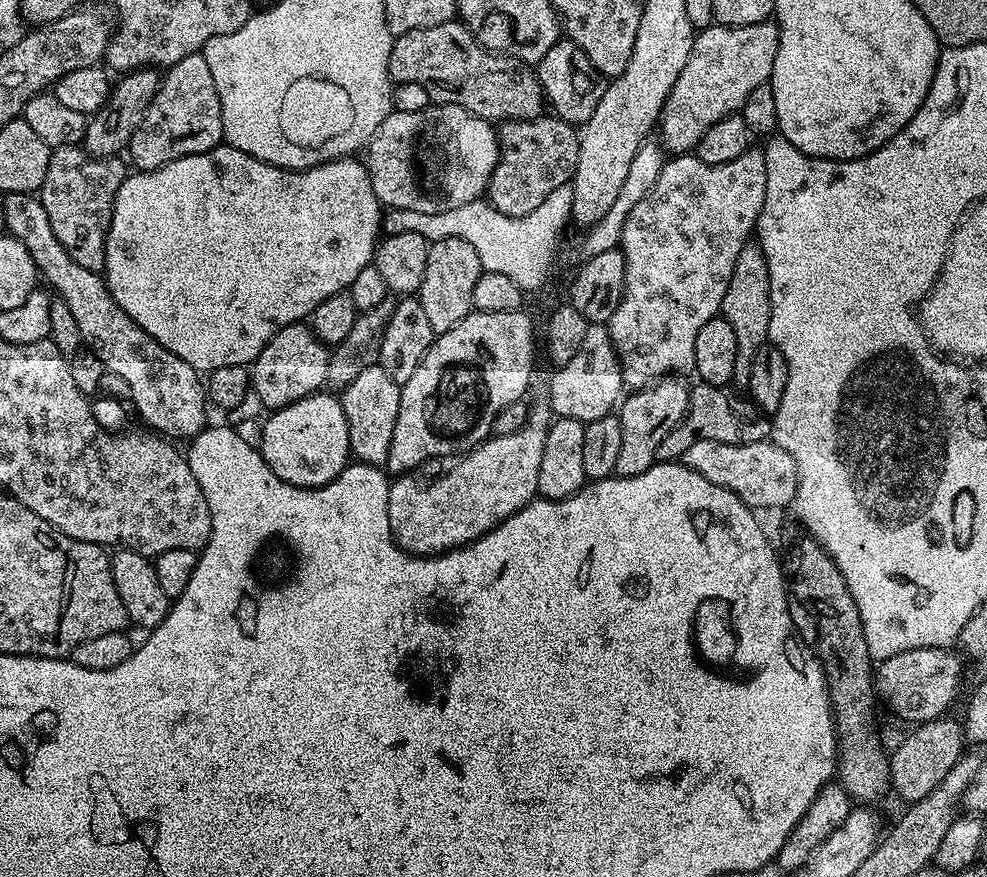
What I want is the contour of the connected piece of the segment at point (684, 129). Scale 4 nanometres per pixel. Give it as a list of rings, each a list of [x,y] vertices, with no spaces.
[[[771,19],[741,28],[713,23],[711,28],[699,29],[692,41],[690,58],[686,58],[686,66],[682,66],[682,74],[678,74],[678,82],[674,82],[660,112],[658,140],[665,153],[691,153],[714,122],[737,115],[746,98],[750,98],[750,90],[758,90],[758,86],[771,81],[779,41],[780,30]]]

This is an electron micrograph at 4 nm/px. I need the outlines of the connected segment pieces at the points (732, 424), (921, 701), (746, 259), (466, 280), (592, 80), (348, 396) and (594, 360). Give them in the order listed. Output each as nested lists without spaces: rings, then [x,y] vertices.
[[[696,382],[691,385],[688,394],[688,414],[681,420],[680,424],[670,435],[661,442],[656,451],[657,457],[672,458],[675,454],[683,454],[686,450],[690,450],[690,446],[694,446],[694,442],[726,442],[727,444],[753,444],[754,442],[762,442],[768,440],[772,434],[771,419],[756,405],[750,398],[745,398],[739,391],[733,390],[731,387],[725,386],[719,388],[713,384]]]
[[[919,648],[879,661],[874,672],[874,688],[879,699],[881,696],[894,715],[912,720],[913,725],[941,719],[947,713],[944,711],[955,702],[964,680],[965,661],[953,652],[948,648]]]
[[[749,242],[742,246],[738,262],[734,262],[734,274],[730,274],[730,286],[726,286],[726,298],[722,298],[720,315],[734,329],[738,342],[738,354],[734,358],[734,374],[731,387],[736,390],[747,389],[750,382],[750,366],[754,366],[754,354],[763,344],[769,343],[768,331],[772,307],[770,306],[770,270],[766,266],[766,254],[759,243]]]
[[[442,238],[429,243],[426,274],[422,274],[418,299],[422,310],[426,310],[426,318],[433,333],[449,332],[474,311],[474,286],[483,272],[485,271],[482,262],[478,262],[478,254],[474,246],[470,246],[470,242],[462,242],[462,238]]]
[[[562,38],[550,46],[550,50],[546,50],[546,58],[535,65],[534,71],[544,91],[547,107],[561,120],[573,126],[583,126],[590,114],[594,114],[598,98],[602,98],[604,93],[606,80],[573,40]]]
[[[379,366],[362,370],[362,374],[342,390],[339,401],[346,414],[348,447],[359,463],[387,465],[390,442],[394,438],[394,422],[398,422],[400,390],[401,385],[396,384],[394,378]]]
[[[589,324],[578,354],[574,354],[570,362],[559,365],[555,371],[546,400],[559,418],[574,418],[585,425],[613,415],[614,409],[621,403],[626,388],[623,369],[608,329],[603,324]]]

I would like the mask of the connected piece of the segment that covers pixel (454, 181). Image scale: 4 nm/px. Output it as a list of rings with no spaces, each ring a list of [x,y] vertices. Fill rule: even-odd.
[[[433,103],[413,112],[393,110],[382,126],[374,130],[366,145],[367,152],[368,177],[374,194],[385,209],[401,208],[399,211],[404,214],[438,214],[442,210],[454,210],[454,206],[466,206],[487,193],[488,183],[500,160],[500,141],[493,121],[483,120],[462,106]]]

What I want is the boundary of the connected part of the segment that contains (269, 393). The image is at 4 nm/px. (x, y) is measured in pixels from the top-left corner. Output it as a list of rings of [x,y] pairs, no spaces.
[[[297,322],[278,330],[250,365],[250,388],[268,410],[285,408],[307,396],[315,396],[328,384],[329,345],[312,333],[307,323]]]

